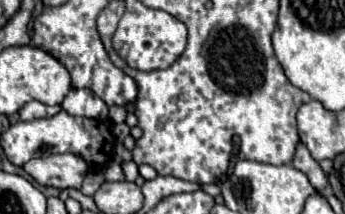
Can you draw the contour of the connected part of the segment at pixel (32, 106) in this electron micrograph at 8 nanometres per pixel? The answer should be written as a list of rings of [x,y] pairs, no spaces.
[[[30,101],[28,105],[24,105],[20,109],[20,119],[22,121],[30,121],[30,119],[38,119],[38,117],[48,117],[48,107],[40,101]]]

